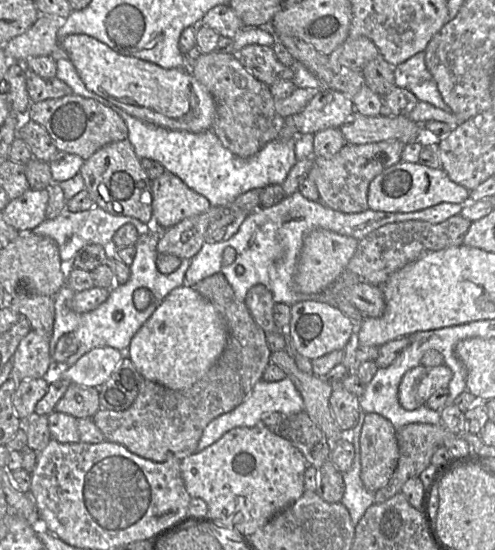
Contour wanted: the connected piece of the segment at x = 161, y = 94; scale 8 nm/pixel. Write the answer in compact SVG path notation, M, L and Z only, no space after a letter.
M86 34L62 38L59 45L73 63L86 88L128 114L169 130L202 132L211 129L216 105L211 94L193 77L191 69L165 69L122 55Z

